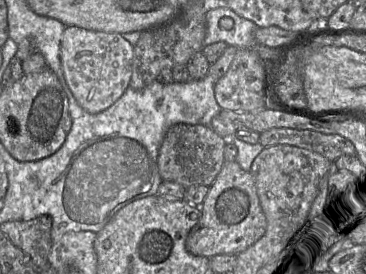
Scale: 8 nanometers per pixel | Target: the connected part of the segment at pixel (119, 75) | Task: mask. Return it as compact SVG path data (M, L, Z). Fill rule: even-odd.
M65 27L60 59L65 81L77 103L88 113L97 114L114 104L130 85L134 46L119 33Z

